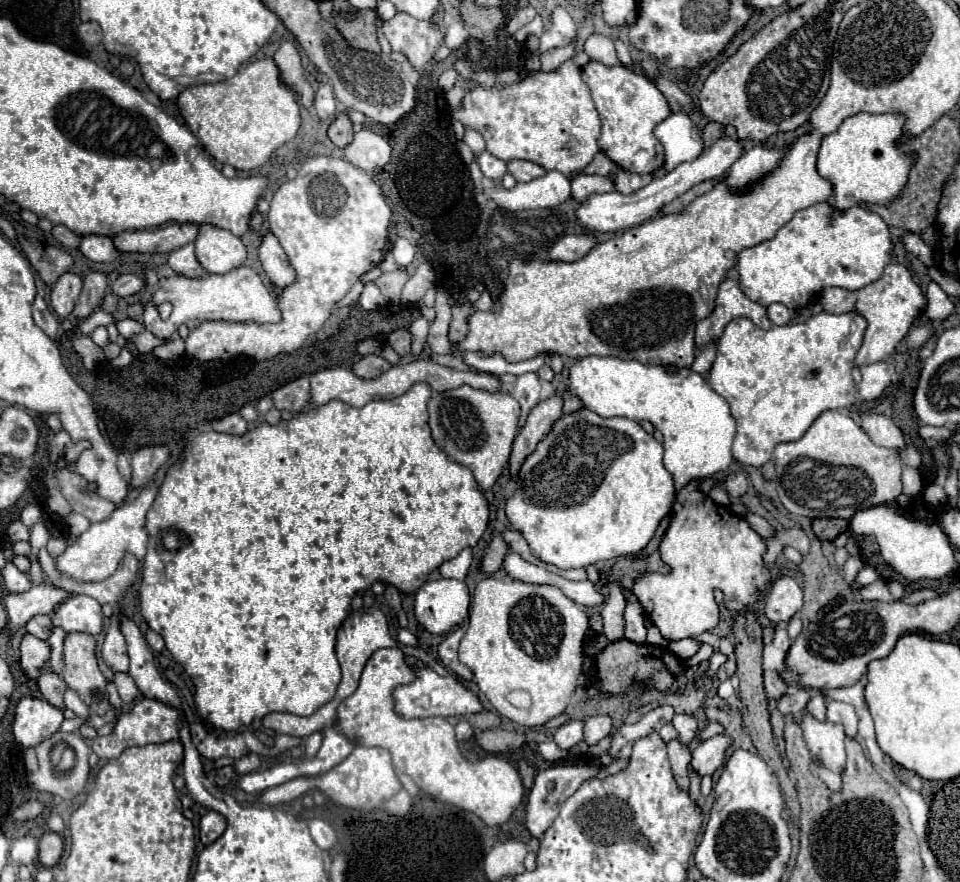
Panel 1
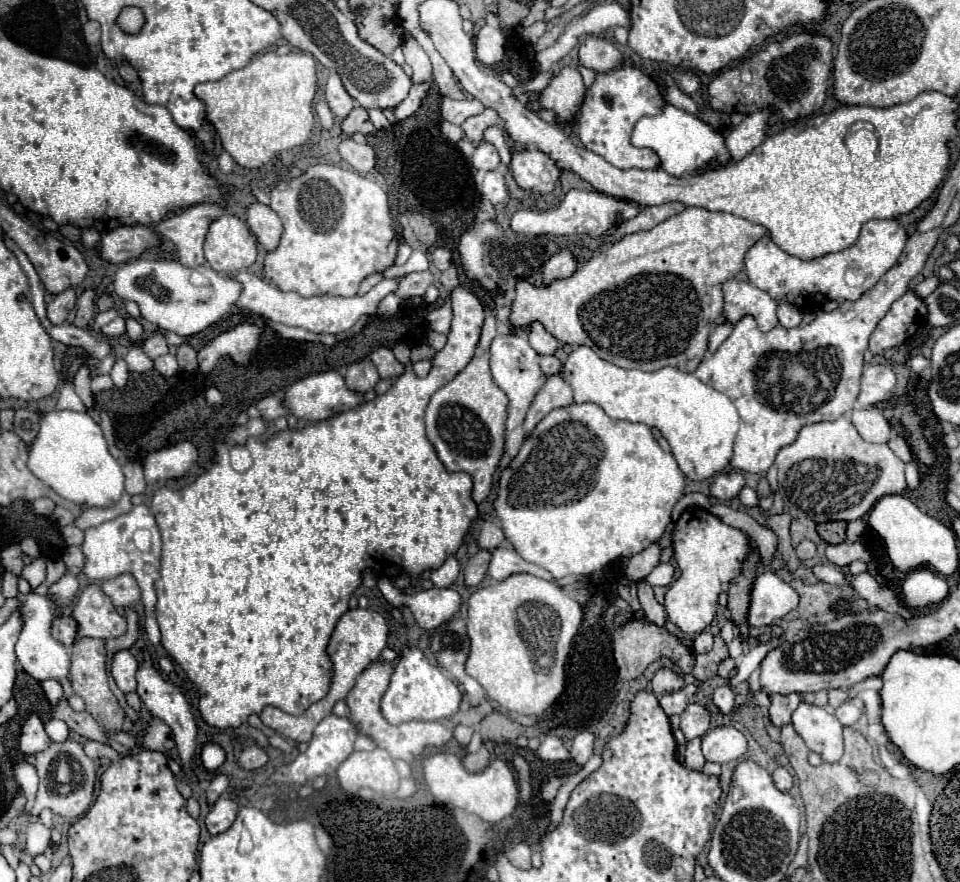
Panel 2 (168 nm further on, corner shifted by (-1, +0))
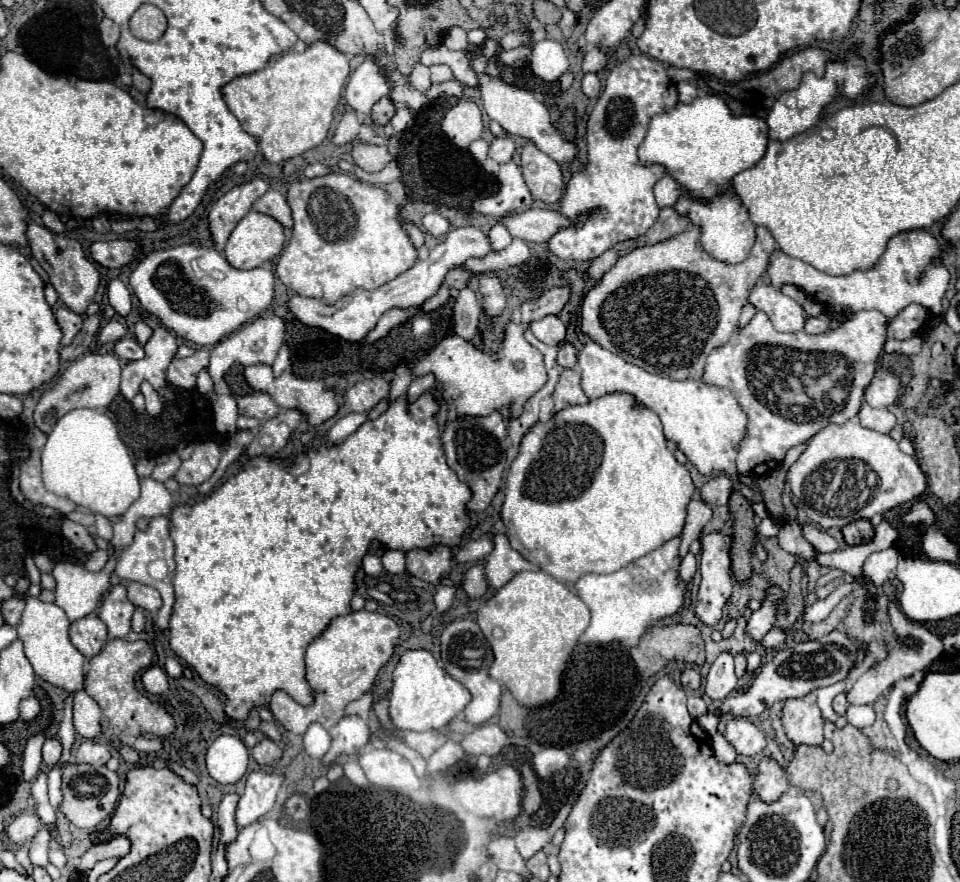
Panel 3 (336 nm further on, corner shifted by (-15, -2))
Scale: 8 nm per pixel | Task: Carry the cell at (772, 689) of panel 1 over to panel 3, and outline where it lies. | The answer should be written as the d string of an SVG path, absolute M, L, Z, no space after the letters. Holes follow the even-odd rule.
M810 692L802 698L788 698L782 708L782 726L796 746L820 746L824 742L824 720L816 704L816 694Z

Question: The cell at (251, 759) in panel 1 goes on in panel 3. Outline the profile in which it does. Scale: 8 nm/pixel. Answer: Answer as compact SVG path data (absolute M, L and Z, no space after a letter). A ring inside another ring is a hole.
M262 738L262 740L252 748L252 756L254 756L254 760L256 760L260 766L264 766L264 764L270 764L270 762L278 760L278 758L282 756L282 750L280 750L280 746L278 746L274 740Z

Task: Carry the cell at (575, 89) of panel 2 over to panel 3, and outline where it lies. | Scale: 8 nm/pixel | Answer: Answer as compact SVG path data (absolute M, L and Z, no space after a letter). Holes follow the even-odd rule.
M584 74L582 78L582 92L588 96L588 98L596 98L600 94L600 80L596 74Z

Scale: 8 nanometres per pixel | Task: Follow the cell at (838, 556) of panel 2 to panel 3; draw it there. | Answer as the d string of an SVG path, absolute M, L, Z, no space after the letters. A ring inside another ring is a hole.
M802 524L802 536L818 550L818 552L834 552L840 548L840 544L824 530L818 530L818 526Z

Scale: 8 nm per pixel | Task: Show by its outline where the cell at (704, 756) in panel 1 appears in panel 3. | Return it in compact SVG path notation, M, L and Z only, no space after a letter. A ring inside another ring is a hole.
M732 718L726 726L724 736L728 738L728 742L734 744L736 752L744 756L760 754L766 748L764 734L746 718Z

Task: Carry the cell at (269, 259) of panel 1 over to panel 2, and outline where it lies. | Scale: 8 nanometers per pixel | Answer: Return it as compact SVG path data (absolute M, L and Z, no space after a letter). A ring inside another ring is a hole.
M260 202L252 204L246 220L248 220L250 232L256 236L258 244L264 248L264 252L278 248L278 242L282 236L282 222L270 206L264 206Z

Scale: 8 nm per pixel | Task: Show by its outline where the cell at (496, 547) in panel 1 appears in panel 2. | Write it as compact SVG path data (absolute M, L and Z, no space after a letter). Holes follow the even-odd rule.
M480 550L478 554L474 554L466 568L464 568L464 578L466 578L466 586L478 586L484 576L486 576L486 570L488 570L488 564L490 564L490 550Z

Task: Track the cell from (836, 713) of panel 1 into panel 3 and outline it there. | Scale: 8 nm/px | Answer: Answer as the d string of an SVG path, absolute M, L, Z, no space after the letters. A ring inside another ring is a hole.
M848 706L846 720L856 728L866 728L874 724L874 710L872 706Z

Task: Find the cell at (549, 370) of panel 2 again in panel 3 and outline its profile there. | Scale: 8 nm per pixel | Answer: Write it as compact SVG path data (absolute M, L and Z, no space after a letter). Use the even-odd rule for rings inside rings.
M562 342L560 344L558 364L564 366L564 368L574 368L576 366L576 348L570 342Z

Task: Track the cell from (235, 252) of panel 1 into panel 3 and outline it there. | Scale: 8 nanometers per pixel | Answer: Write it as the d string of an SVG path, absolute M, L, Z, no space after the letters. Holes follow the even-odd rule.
M250 210L232 230L224 256L234 268L256 268L270 262L284 248L284 226L272 216Z

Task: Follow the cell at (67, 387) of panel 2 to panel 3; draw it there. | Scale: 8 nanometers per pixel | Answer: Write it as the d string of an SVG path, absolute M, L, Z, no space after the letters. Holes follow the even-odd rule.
M110 320L102 330L100 330L100 336L98 336L98 346L106 344L106 342L116 342L120 338L126 336L126 326L120 324L118 320Z

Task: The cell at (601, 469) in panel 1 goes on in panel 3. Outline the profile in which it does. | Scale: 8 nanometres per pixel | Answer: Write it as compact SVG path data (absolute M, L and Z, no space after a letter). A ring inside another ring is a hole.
M612 392L612 394L604 394L604 396L596 398L596 400L590 400L584 406L568 406L568 408L556 412L548 422L536 422L524 434L524 438L520 442L520 454L510 464L510 470L508 470L508 476L506 476L504 504L502 504L500 514L502 514L502 522L506 526L508 542L516 552L520 552L528 562L540 566L540 570L548 572L556 580L572 584L580 576L584 576L588 572L596 572L596 574L616 572L616 570L624 568L626 564L630 564L632 560L638 560L640 556L646 556L646 554L654 552L664 542L672 540L674 536L680 536L680 532L684 528L686 506L688 506L688 502L692 498L692 492L694 492L694 484L692 484L692 478L690 478L688 470L682 464L678 464L674 454L666 448L666 438L664 438L664 432L662 432L660 418L650 408L640 404L632 394Z

